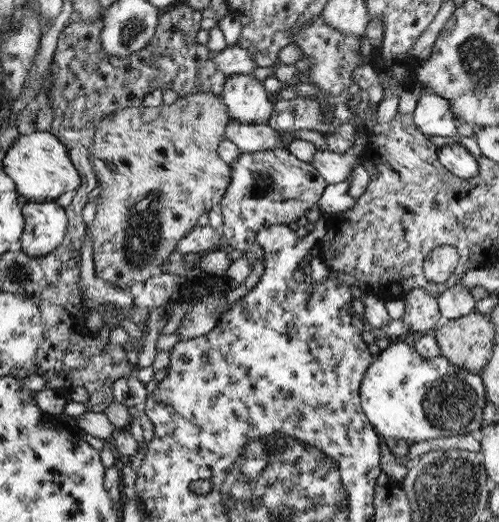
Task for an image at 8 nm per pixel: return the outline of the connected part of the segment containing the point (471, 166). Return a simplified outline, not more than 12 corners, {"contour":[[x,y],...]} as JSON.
{"contour":[[462,144],[438,148],[440,163],[459,178],[478,175],[478,160]]}

